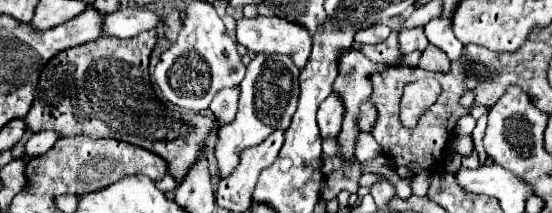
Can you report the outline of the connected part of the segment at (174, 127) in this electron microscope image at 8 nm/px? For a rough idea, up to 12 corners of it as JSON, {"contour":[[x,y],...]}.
{"contour":[[156,33],[98,37],[40,73],[26,125],[158,153],[182,181],[216,115],[166,107]]}

